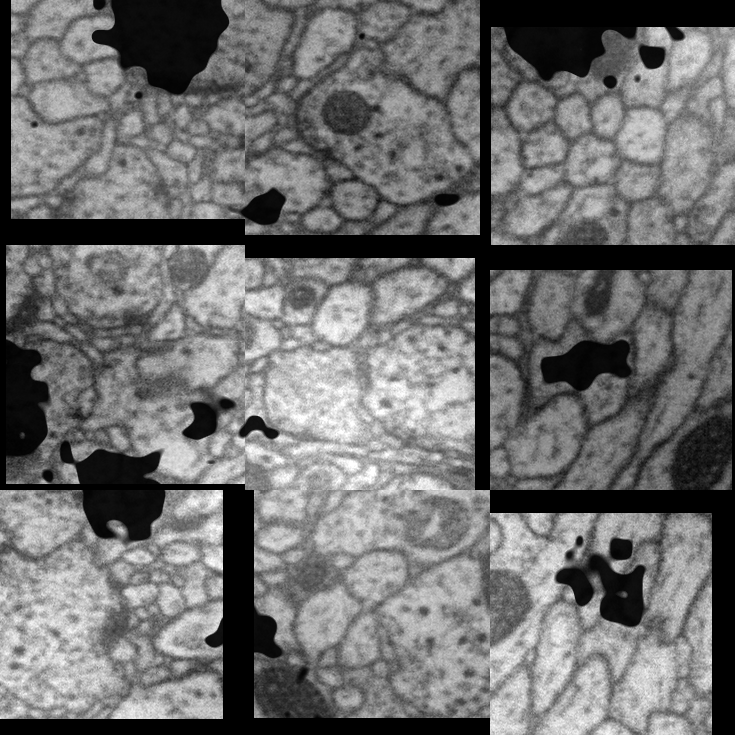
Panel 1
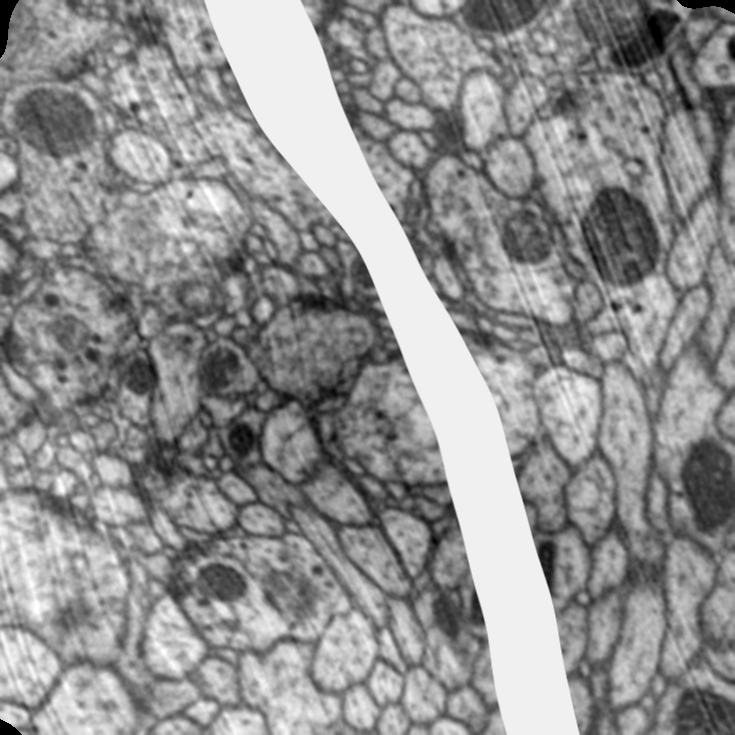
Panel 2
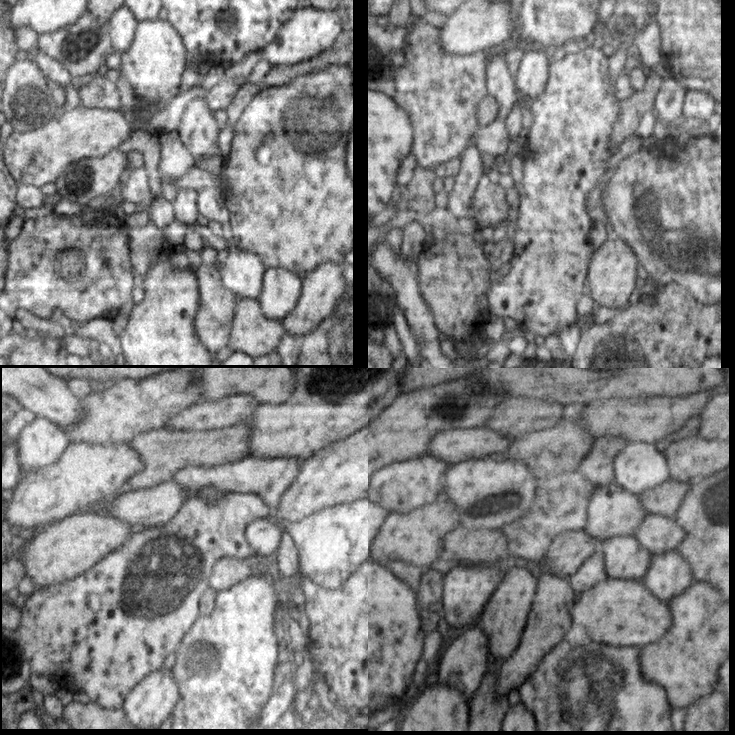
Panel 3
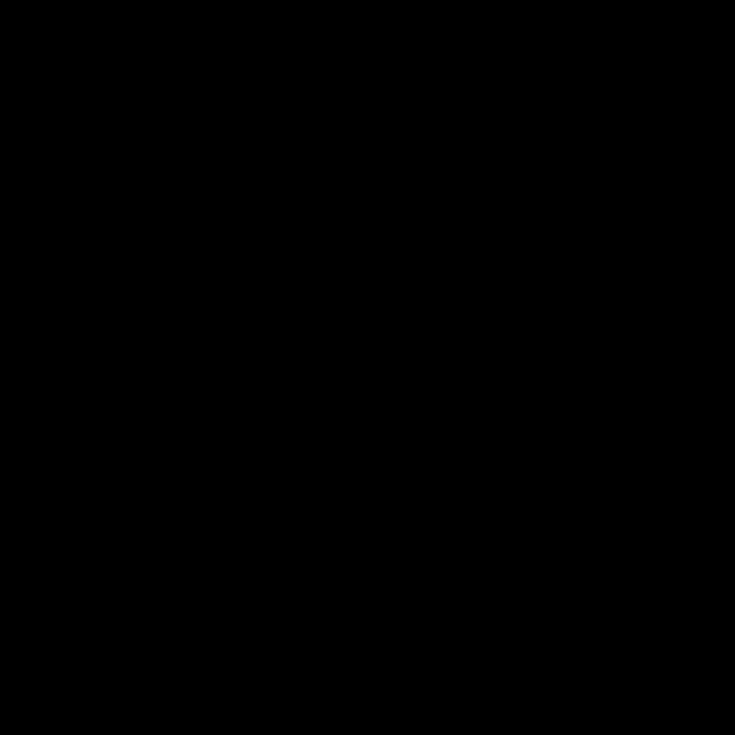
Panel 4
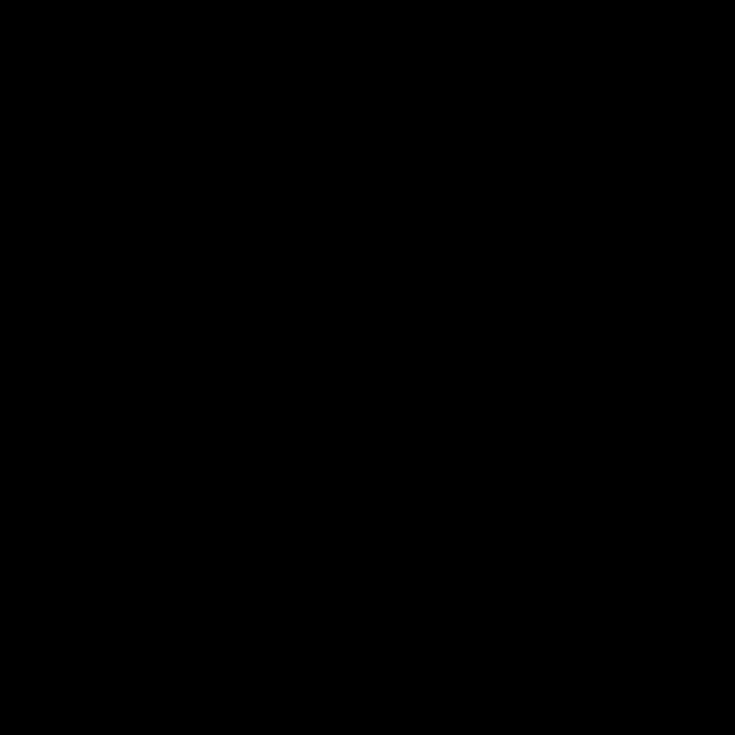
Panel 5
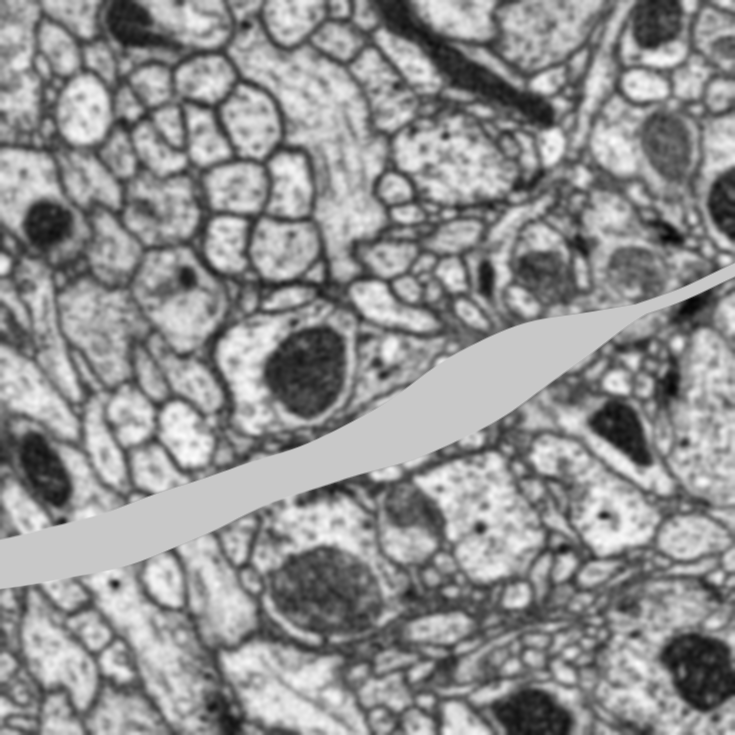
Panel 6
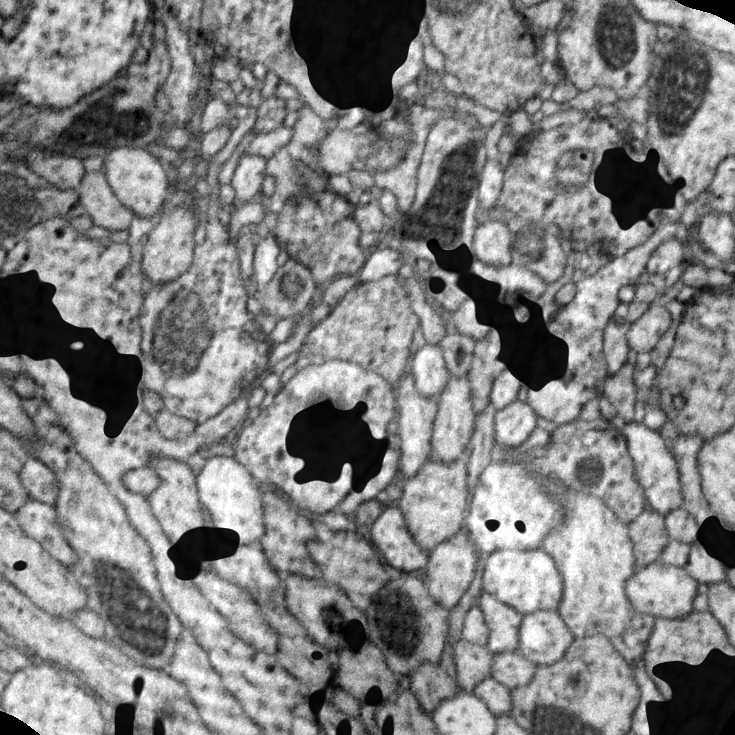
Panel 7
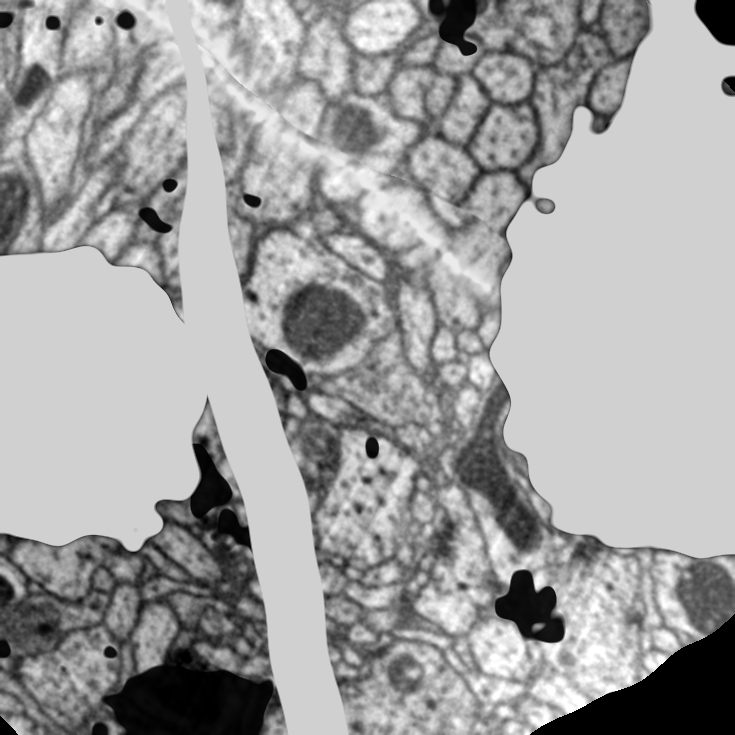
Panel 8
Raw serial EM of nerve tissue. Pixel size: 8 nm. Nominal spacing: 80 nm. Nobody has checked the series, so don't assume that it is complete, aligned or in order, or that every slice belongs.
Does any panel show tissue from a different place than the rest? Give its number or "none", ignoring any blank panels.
none

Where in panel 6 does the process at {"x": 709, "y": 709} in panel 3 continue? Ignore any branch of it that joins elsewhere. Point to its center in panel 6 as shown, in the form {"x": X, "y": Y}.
{"x": 339, "y": 39}

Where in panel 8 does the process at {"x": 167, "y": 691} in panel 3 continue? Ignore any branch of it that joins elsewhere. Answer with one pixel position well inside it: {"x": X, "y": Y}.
{"x": 176, "y": 542}

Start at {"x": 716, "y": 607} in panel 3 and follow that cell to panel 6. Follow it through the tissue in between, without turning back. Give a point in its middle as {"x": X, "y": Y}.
{"x": 323, "y": 111}

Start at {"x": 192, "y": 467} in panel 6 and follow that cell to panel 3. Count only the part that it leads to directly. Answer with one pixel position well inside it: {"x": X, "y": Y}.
{"x": 331, "y": 542}

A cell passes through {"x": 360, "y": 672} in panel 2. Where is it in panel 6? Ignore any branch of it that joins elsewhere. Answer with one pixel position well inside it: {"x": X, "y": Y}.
{"x": 251, "y": 121}

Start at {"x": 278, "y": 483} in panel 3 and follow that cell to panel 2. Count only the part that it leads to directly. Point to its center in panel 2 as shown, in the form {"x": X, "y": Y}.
{"x": 695, "y": 304}

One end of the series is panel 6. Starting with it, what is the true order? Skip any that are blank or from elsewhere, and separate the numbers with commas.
6, 8, 7, 1, 2, 3

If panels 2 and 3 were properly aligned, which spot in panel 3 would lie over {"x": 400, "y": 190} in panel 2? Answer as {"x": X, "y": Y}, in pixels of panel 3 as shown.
{"x": 567, "y": 68}

